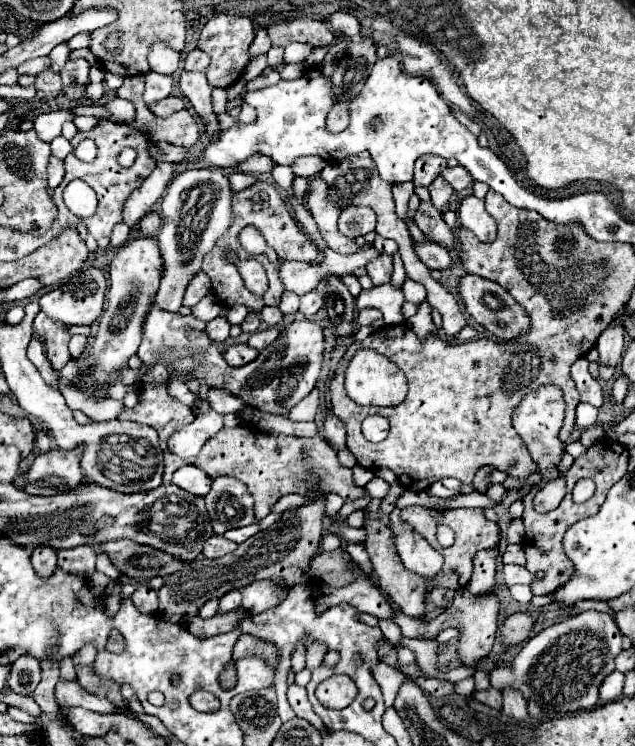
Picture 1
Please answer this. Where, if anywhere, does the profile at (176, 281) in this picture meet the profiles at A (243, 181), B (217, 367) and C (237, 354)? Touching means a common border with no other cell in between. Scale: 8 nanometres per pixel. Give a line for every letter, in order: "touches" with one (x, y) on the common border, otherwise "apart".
A: touches (229, 182)
B: touches (163, 308)
C: apart

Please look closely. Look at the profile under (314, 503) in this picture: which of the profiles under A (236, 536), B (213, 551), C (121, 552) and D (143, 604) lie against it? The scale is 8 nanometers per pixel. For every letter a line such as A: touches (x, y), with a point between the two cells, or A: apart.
A: touches (249, 538)
B: touches (219, 557)
C: touches (176, 571)
D: touches (158, 601)

